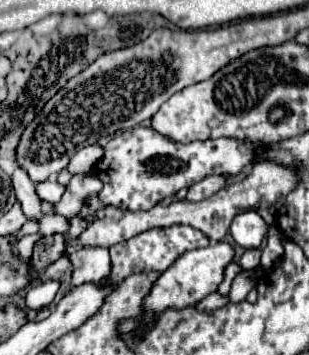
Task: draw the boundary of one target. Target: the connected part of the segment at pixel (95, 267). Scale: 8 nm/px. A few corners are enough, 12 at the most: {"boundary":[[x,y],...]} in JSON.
{"boundary":[[104,247],[68,255],[74,267],[72,287],[104,283],[110,255]]}

